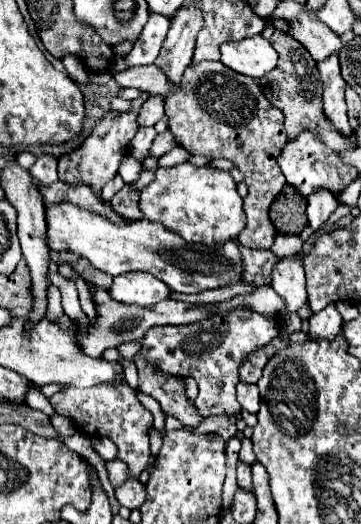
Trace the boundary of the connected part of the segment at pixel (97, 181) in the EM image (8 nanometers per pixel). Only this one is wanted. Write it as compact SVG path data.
M142 91L140 97L130 101L130 105L132 105L130 111L126 111L126 113L108 111L102 119L98 119L92 133L80 143L80 147L76 147L74 151L70 151L58 159L58 179L68 181L68 183L92 183L92 187L96 187L96 191L100 191L118 173L120 161L128 153L128 143L132 141L132 137L138 131L138 123L136 123L138 111L140 111L142 103L146 101L146 97L148 97L148 93Z

